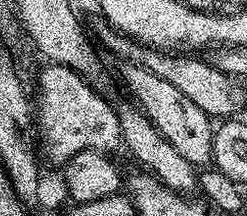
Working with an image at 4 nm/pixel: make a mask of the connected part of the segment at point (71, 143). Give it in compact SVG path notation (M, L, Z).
M53 63L43 66L42 74L38 77L42 98L36 101L36 129L40 134L40 149L45 160L47 157L50 161L65 163L69 157L85 149L108 154L113 154L114 149L121 150L124 144L117 108L109 105L90 86L91 82L75 69Z

